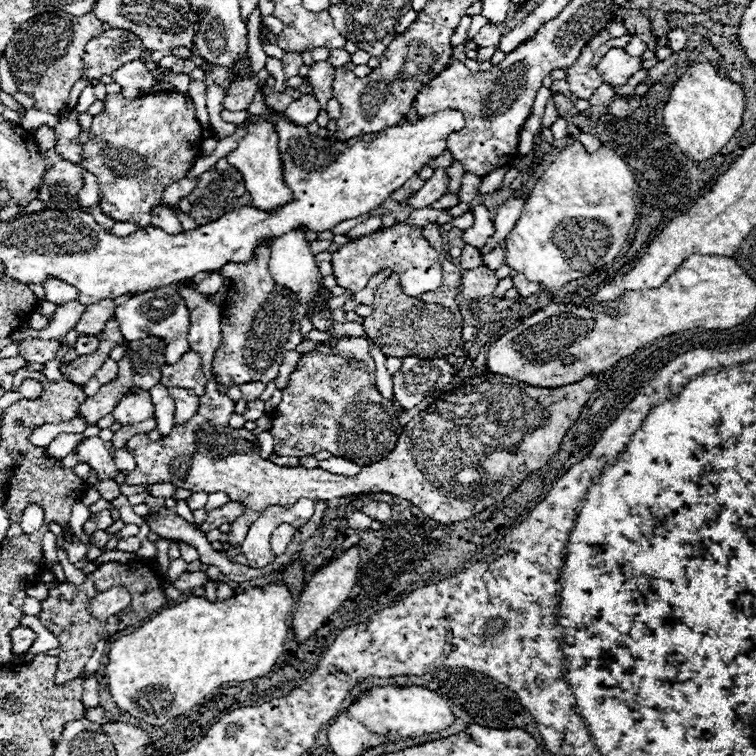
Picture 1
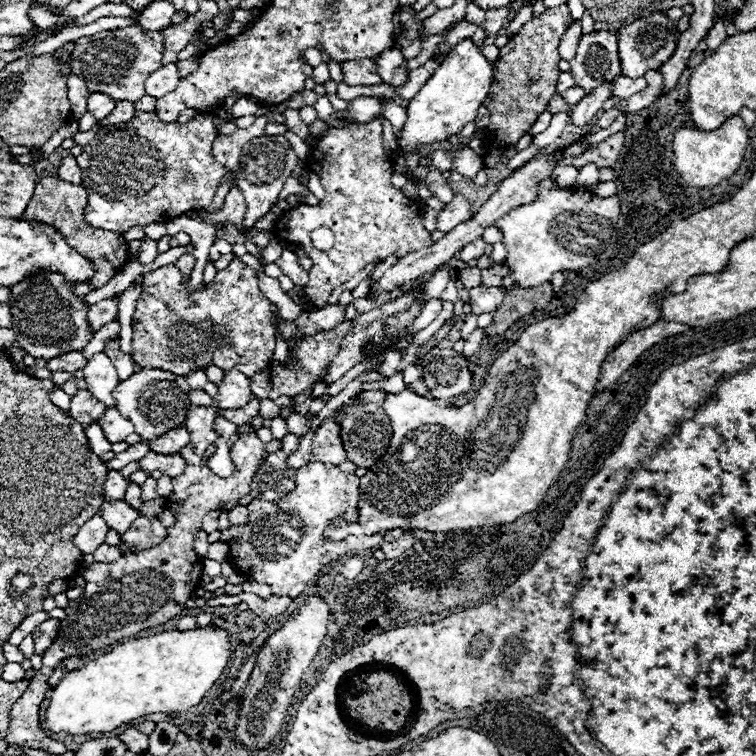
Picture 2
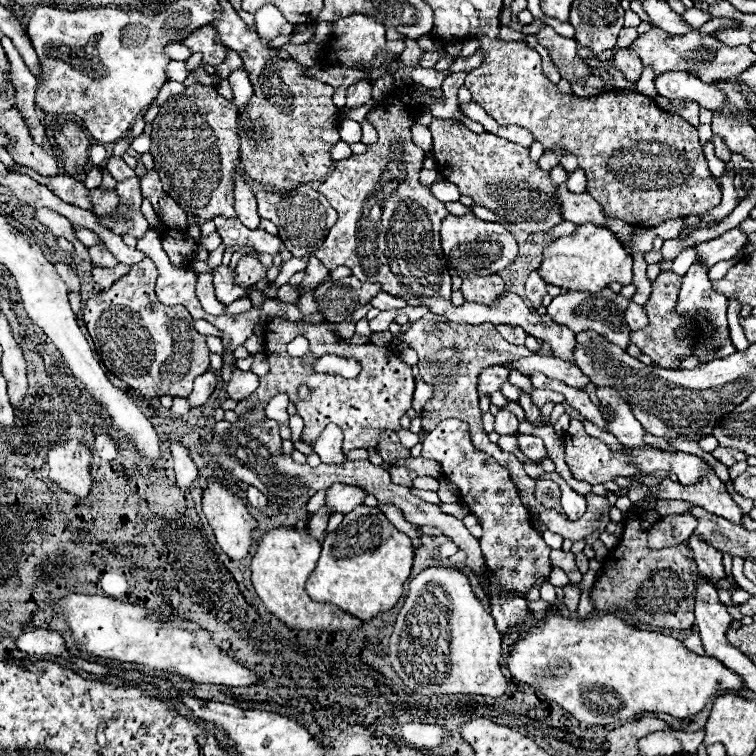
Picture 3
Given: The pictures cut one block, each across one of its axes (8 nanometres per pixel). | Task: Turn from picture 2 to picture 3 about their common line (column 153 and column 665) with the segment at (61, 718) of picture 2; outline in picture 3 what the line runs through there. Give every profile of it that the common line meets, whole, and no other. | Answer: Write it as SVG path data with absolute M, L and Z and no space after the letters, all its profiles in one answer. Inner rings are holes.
M548 612L546 622L538 622L530 628L530 632L518 638L506 664L516 682L526 682L530 686L542 688L548 700L560 704L574 718L590 726L614 724L618 720L628 720L642 712L664 712L682 720L700 714L706 708L710 696L730 690L738 692L744 688L744 678L740 678L740 674L730 672L716 658L698 656L672 636L632 628L630 624L612 614L590 616L578 622L574 618L560 616L560 612Z

